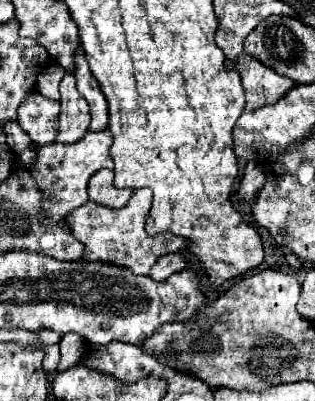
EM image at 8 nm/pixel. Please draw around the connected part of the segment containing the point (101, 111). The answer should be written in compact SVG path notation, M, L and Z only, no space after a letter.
M79 49L77 57L75 57L75 65L77 65L77 71L75 71L75 79L77 79L77 89L79 93L87 99L89 107L91 107L91 125L89 125L89 131L101 131L107 127L107 101L97 85L97 79L93 77L89 65L87 65L87 59L83 55L83 51Z

